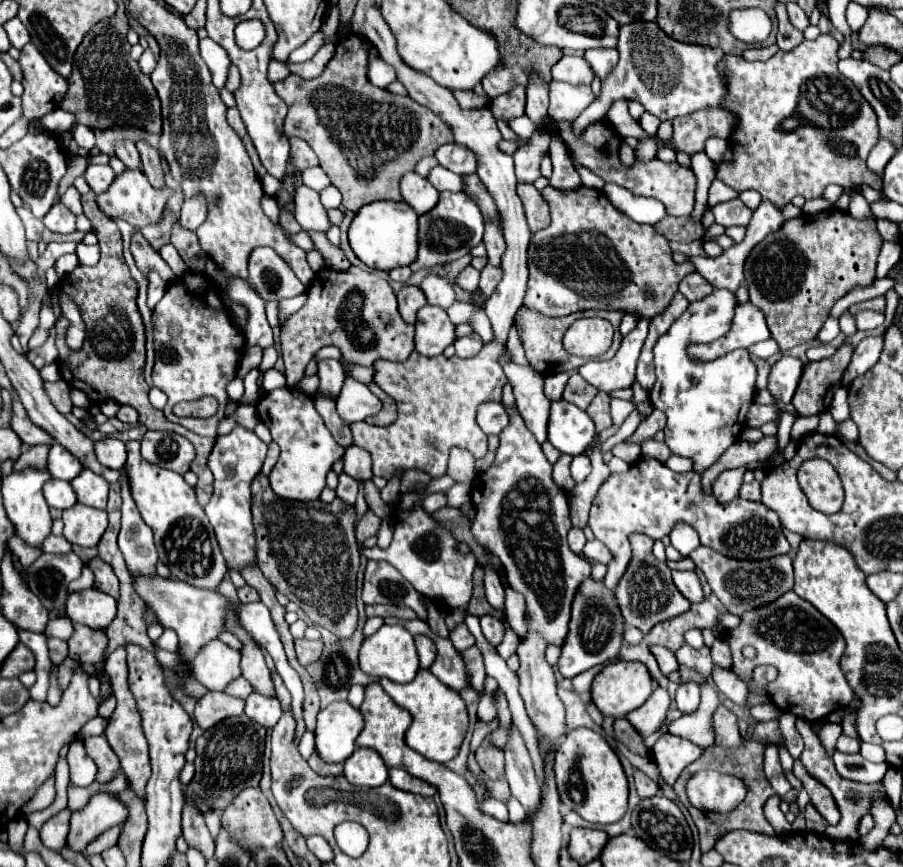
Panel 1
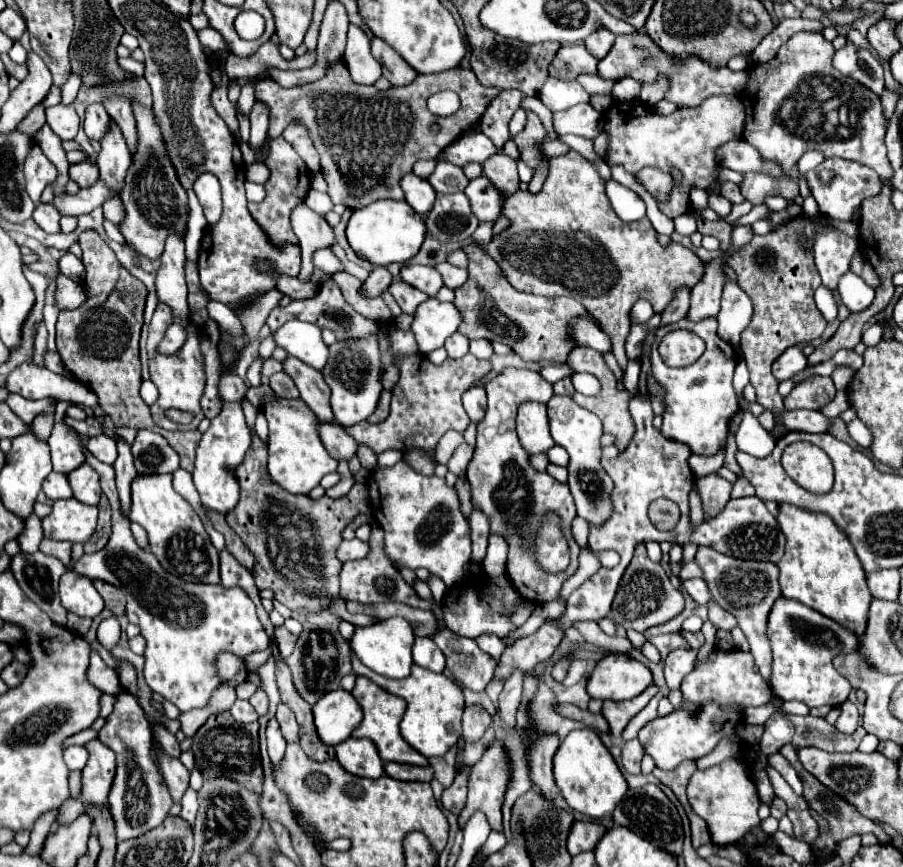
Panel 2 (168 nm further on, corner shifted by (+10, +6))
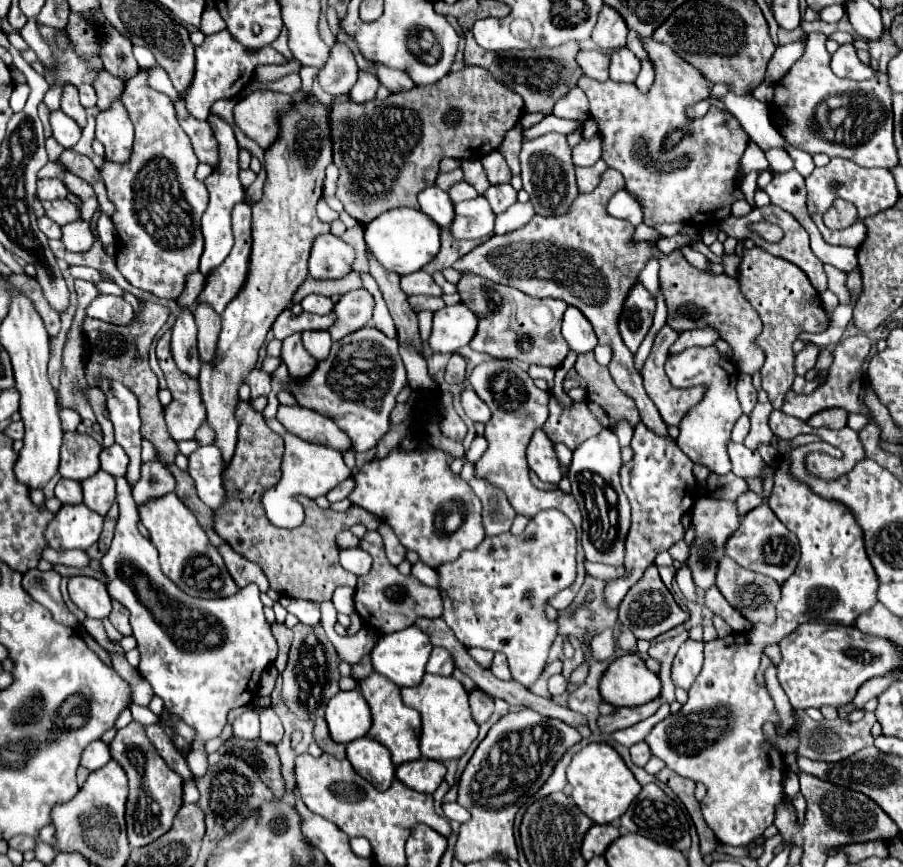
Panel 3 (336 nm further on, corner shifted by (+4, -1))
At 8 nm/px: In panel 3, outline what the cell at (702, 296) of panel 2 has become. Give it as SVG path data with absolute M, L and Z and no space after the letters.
M695 328L695 330L687 330L687 332L681 332L681 336L669 348L669 352L675 354L675 352L681 352L683 348L689 348L689 346L711 346L719 338L721 336L719 336L719 332L715 332L715 328Z

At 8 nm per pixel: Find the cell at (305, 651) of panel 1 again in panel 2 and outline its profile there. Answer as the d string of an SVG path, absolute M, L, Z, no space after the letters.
M277 627L277 629L275 629L275 639L277 639L277 647L279 647L279 657L281 657L281 659L289 657L289 653L293 653L295 635L289 633L285 627Z

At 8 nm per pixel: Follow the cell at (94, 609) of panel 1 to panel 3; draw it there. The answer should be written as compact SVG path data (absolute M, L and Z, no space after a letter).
M71 576L69 596L89 618L107 618L111 612L111 598L101 580L89 576Z

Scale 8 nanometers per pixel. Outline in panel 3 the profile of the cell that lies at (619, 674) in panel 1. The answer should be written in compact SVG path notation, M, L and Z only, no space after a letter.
M625 654L609 664L599 692L613 706L641 706L659 696L661 682L639 656Z

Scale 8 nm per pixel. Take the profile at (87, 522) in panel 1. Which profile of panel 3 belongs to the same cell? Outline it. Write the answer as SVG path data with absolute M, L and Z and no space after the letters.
M63 504L45 530L47 546L53 550L87 550L99 540L103 516L85 504Z

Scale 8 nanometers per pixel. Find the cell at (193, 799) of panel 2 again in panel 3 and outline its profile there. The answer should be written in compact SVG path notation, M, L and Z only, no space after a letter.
M115 478L115 482L119 520L111 548L101 558L101 572L107 578L107 592L111 594L111 598L119 600L131 612L131 628L137 638L137 648L141 652L141 676L151 684L155 696L165 702L165 708L169 712L179 714L185 724L197 730L193 752L187 756L187 764L193 770L193 782L199 782L199 778L207 772L203 742L221 734L227 712L231 708L247 706L253 700L253 696L257 694L261 672L277 658L277 642L271 634L271 626L263 616L263 604L259 600L259 588L255 588L255 584L247 584L229 598L207 600L183 594L183 590L163 574L157 560L157 548L151 544L151 540L143 538L137 528L139 514L137 504L131 496L131 486L125 478Z

